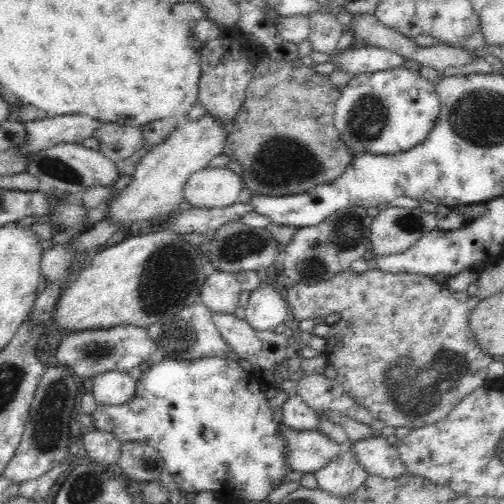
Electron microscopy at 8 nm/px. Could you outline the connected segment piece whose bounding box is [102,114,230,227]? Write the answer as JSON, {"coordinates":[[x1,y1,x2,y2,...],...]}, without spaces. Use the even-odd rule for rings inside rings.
{"coordinates":[[204,115,195,121,186,120,176,127,161,144,135,164,130,182,106,204,104,221,127,227,140,221,168,220,174,213,185,207,184,186,188,177,208,167,209,162,223,153,227,133,212,115]]}

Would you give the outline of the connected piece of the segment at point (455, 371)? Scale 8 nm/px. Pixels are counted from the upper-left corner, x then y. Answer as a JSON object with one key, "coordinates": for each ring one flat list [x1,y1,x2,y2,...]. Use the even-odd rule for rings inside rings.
{"coordinates":[[348,269,344,272,337,272,328,280,316,282,316,284,293,284,286,292,285,299,288,303,289,310,296,318,296,323,302,319,314,319,320,316,327,317,332,312,338,312,340,314,340,320,330,327,325,337,326,350,324,356,327,359,327,363,337,371,337,378,335,380,344,388,346,394,363,408,366,408,373,419,379,419,386,423,386,427,396,427,396,429,407,427,408,429,414,429,432,425,442,420,442,418,446,418,468,394,472,394,472,392,488,382,489,367,491,362,496,360,482,350,478,341,474,339,469,327,469,318,472,310,478,304,478,297,470,297,466,294,466,291,454,292,449,290,448,287,443,286,443,282,437,277,412,273,384,273,378,269,367,269,365,272,356,273,352,269]]}

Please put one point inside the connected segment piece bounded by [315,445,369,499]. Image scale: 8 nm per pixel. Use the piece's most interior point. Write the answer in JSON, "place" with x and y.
{"place":[342,476]}

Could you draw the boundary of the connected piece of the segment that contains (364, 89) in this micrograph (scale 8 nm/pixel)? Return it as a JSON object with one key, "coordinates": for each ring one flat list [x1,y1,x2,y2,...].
{"coordinates":[[398,67,378,72,354,75,347,84,340,89,340,96,334,102,334,128,343,144,353,151,353,156,358,158,362,154,398,154,414,149,422,144,429,132,436,126,441,104,436,90,436,82,422,76,419,71]]}

